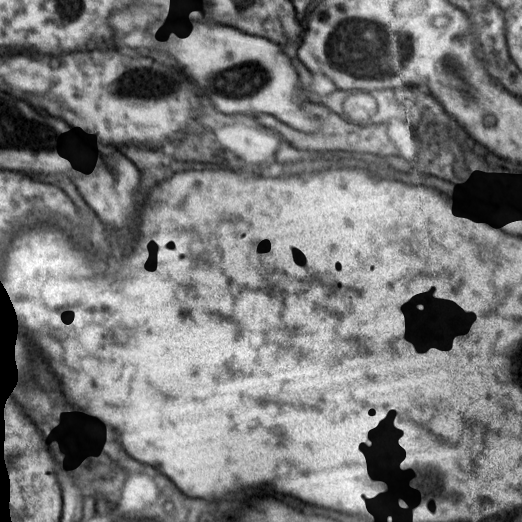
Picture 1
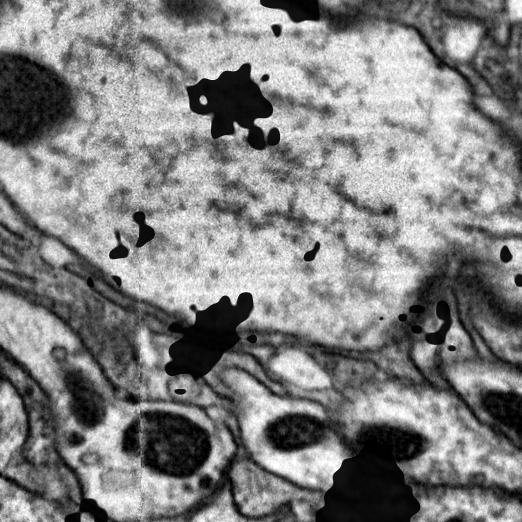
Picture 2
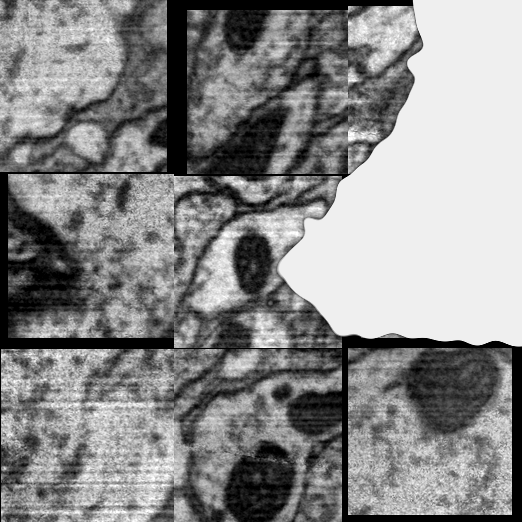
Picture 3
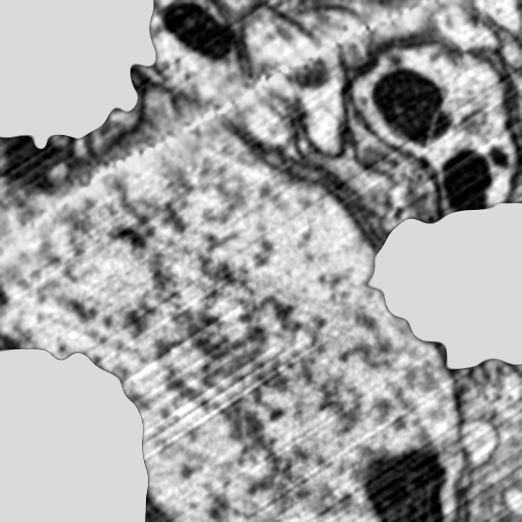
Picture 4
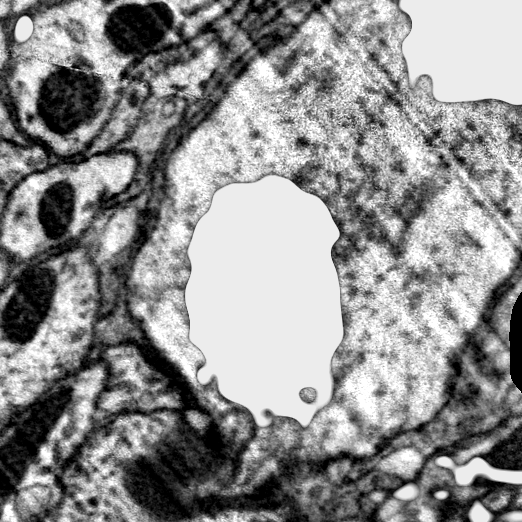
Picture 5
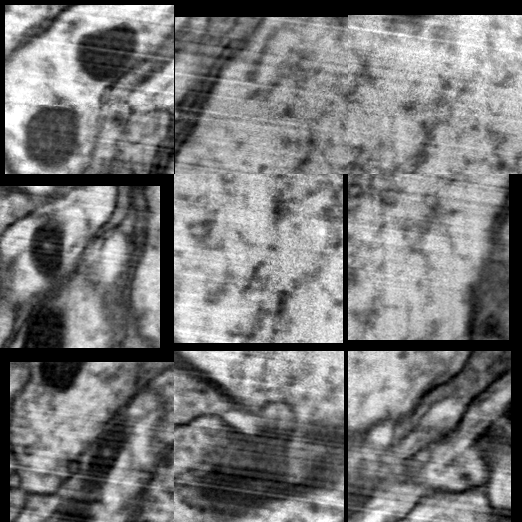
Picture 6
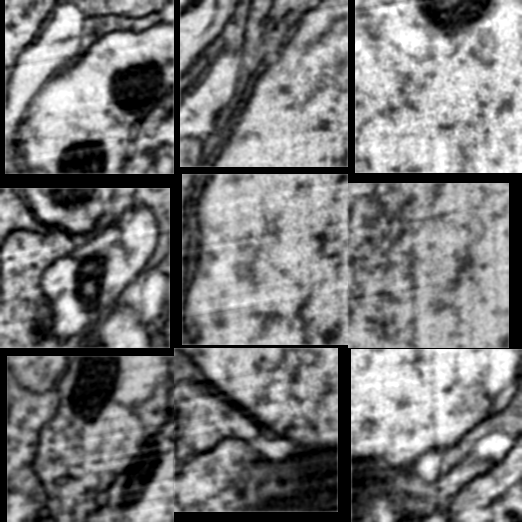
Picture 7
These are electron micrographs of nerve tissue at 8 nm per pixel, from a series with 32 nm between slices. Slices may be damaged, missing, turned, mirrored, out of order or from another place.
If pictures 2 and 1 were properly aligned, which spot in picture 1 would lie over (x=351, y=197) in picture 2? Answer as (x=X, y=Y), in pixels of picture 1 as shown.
(x=225, y=321)

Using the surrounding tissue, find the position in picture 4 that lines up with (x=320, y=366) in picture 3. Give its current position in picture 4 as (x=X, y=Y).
(x=511, y=194)

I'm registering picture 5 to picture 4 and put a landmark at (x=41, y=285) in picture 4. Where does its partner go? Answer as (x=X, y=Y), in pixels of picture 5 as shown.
(x=319, y=424)

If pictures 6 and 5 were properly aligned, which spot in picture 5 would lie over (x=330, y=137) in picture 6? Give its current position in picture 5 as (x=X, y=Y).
(x=345, y=148)

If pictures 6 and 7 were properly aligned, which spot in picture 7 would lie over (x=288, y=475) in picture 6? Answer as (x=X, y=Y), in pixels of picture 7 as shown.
(x=313, y=500)

